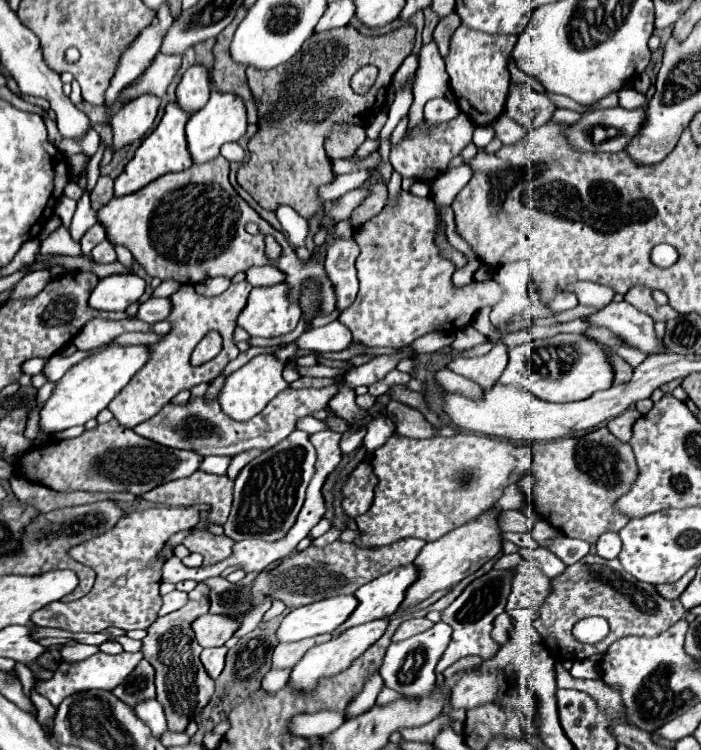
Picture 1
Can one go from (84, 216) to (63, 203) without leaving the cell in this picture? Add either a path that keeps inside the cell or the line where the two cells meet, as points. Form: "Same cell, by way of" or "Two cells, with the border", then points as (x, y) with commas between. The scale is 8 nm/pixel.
Two cells, with the border (69, 228), (71, 219), (73, 218), (73, 213), (75, 212), (77, 206), (77, 202)

